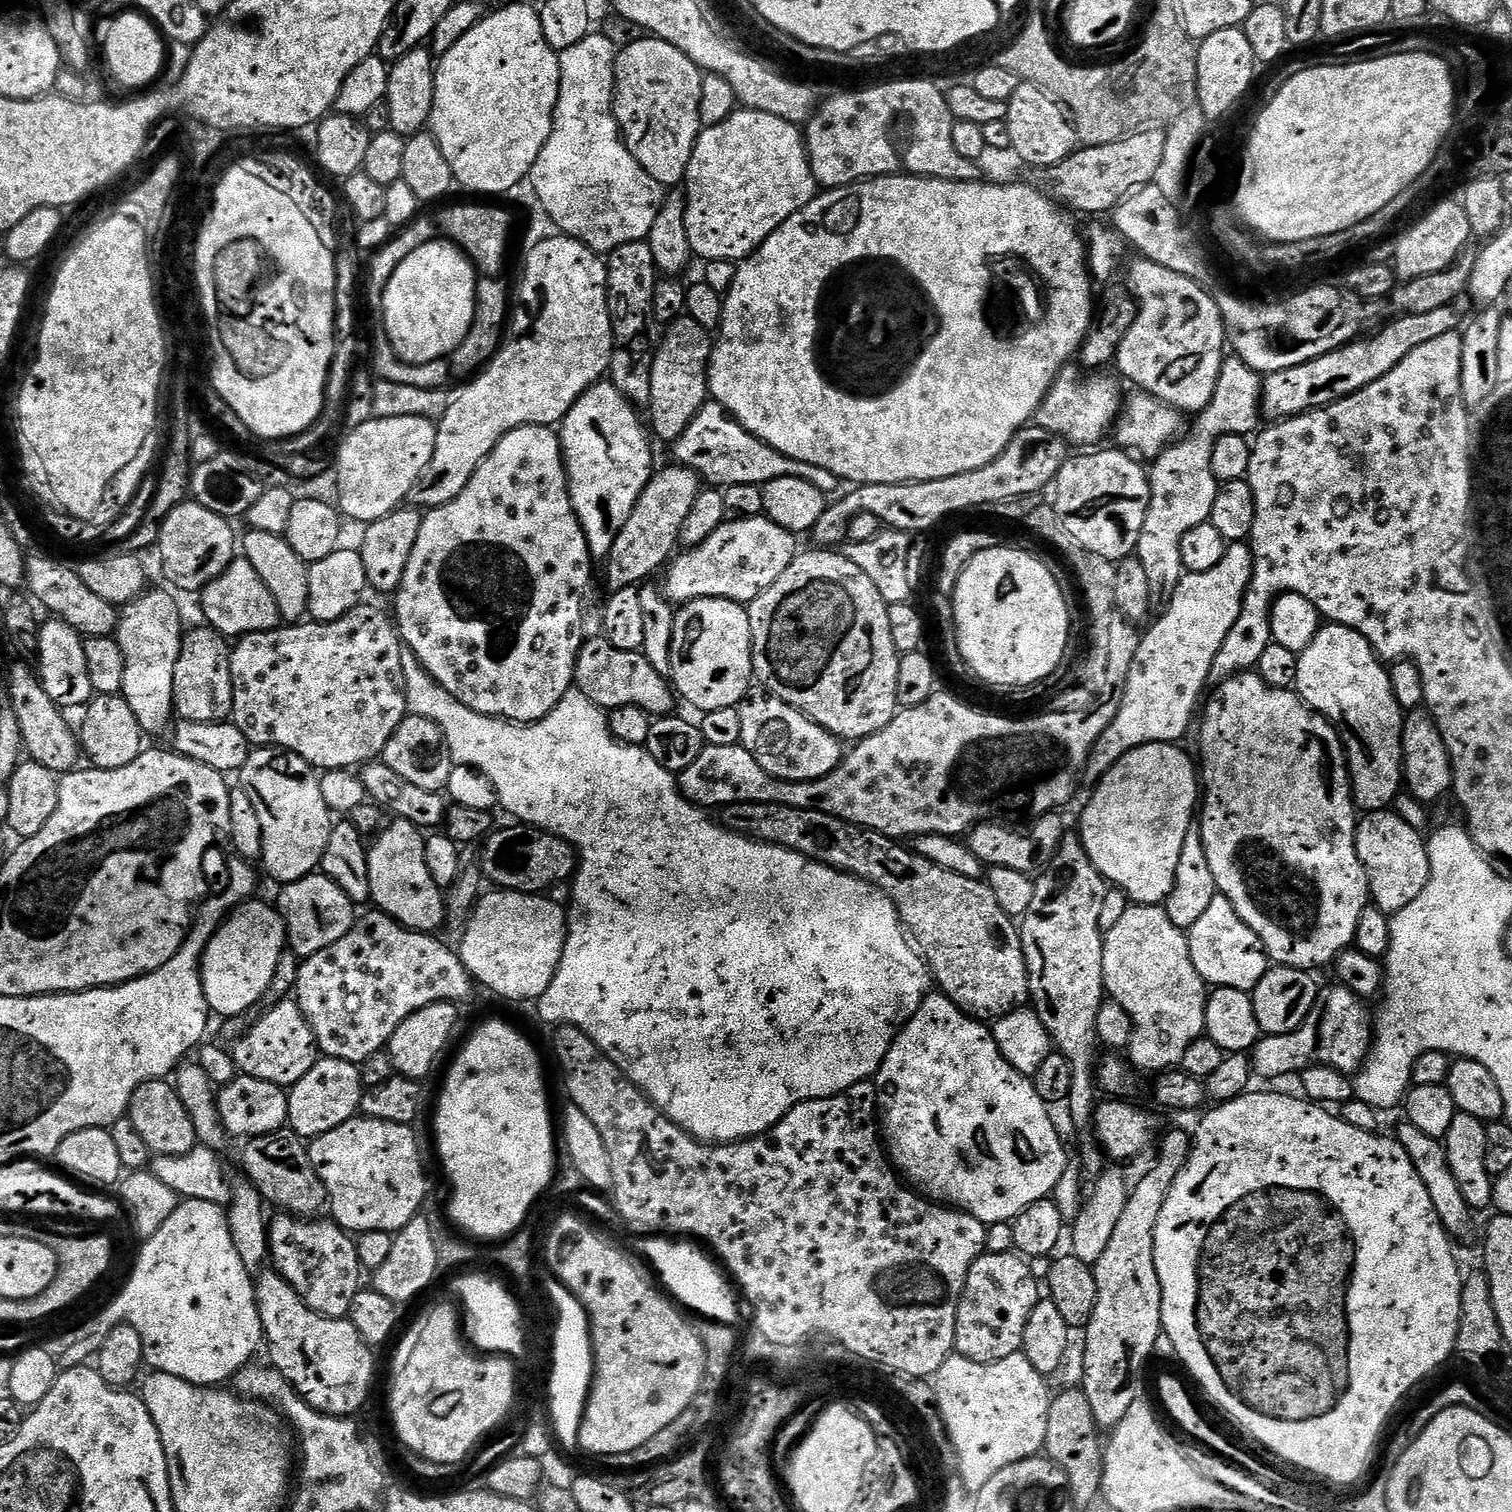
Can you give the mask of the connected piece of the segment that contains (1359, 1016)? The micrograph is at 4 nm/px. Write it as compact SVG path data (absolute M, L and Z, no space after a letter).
M1332 982L1329 988L1321 987L1316 993L1316 1004L1298 1030L1290 1034L1261 1035L1250 1053L1253 1073L1259 1079L1261 1076L1264 1080L1280 1080L1291 1072L1300 1074L1312 1065L1330 1067L1345 1074L1359 1072L1368 1059L1374 1035L1374 1024L1364 1004L1361 997L1339 982Z

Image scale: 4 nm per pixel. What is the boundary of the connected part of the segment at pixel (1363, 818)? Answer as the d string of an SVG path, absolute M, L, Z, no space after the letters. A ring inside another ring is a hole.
M1392 811L1361 815L1356 826L1356 854L1368 879L1371 903L1389 914L1402 910L1402 906L1410 906L1422 894L1430 872L1425 837L1420 837L1414 825L1407 824Z

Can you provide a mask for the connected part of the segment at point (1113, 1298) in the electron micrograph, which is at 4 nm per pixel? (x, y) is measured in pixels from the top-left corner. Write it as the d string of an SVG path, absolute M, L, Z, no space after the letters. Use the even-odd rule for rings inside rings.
M1180 1128L1163 1136L1164 1133L1159 1137L1152 1165L1145 1170L1144 1177L1136 1185L1135 1183L1131 1185L1126 1206L1119 1216L1118 1226L1115 1227L1106 1250L1094 1265L1098 1282L1098 1302L1085 1328L1086 1358L1082 1391L1086 1394L1086 1402L1090 1402L1090 1414L1094 1414L1094 1422L1101 1430L1116 1428L1126 1410L1134 1406L1134 1402L1141 1395L1140 1379L1144 1376L1144 1367L1147 1366L1156 1343L1162 1340L1162 1286L1158 1282L1158 1270L1154 1262L1154 1234L1158 1226L1158 1214L1162 1214L1162 1206L1166 1206L1170 1186L1174 1186L1178 1174L1188 1161L1193 1141L1193 1137L1189 1133L1187 1136Z

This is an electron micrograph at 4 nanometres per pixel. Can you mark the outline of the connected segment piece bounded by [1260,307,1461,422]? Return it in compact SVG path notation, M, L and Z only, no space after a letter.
M1451 307L1430 310L1430 314L1409 312L1401 315L1401 320L1394 321L1392 326L1378 333L1373 340L1357 338L1348 347L1339 348L1330 354L1322 354L1322 358L1314 362L1306 362L1302 366L1290 366L1290 370L1278 370L1274 374L1264 376L1260 385L1260 410L1263 419L1268 422L1279 422L1288 420L1291 416L1301 416L1304 412L1311 412L1313 408L1325 408L1334 402L1345 400L1347 396L1352 396L1358 390L1370 386L1370 382L1378 382L1378 378L1390 374L1390 370L1394 370L1394 366L1398 366L1398 362L1402 362L1402 358L1406 358L1413 350L1418 350L1418 346L1431 342L1441 334L1457 331L1461 324L1460 316L1456 311L1455 307Z

